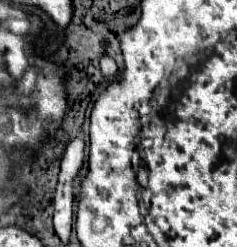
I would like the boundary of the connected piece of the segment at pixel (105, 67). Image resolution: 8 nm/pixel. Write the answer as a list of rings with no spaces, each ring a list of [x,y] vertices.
[[[104,56],[104,58],[100,60],[100,70],[102,70],[102,74],[104,74],[108,80],[114,80],[114,78],[118,76],[118,66],[116,66],[116,62],[114,62],[112,58],[108,58],[108,56]]]

